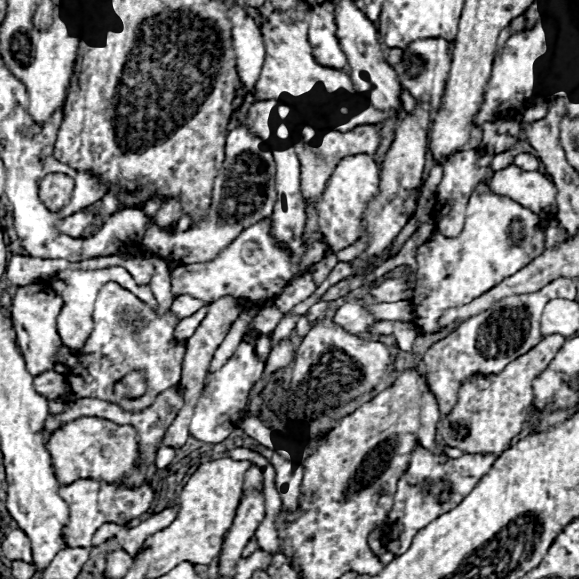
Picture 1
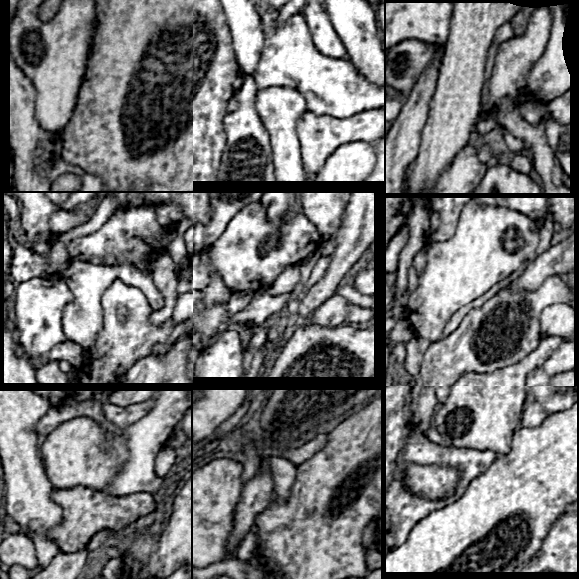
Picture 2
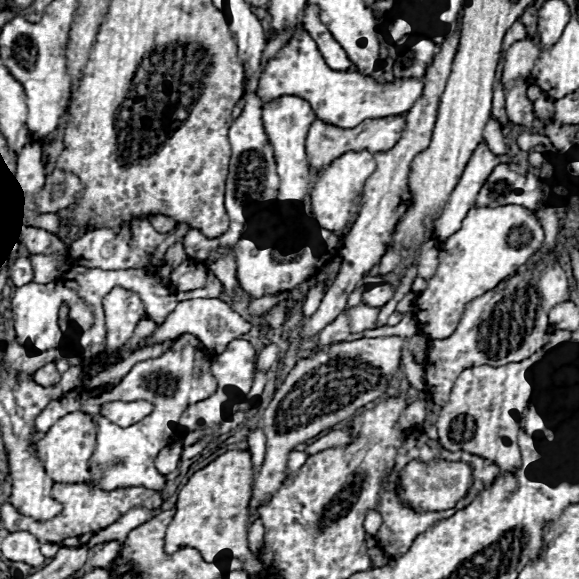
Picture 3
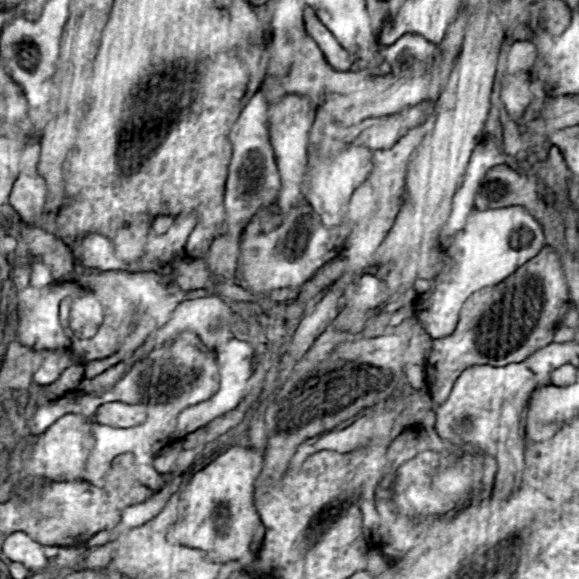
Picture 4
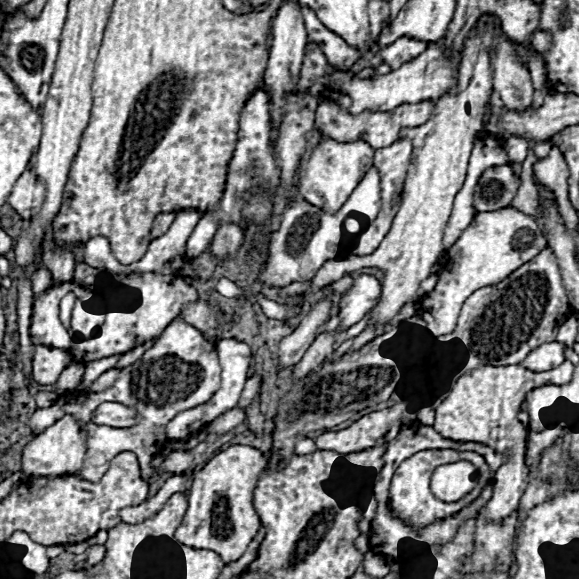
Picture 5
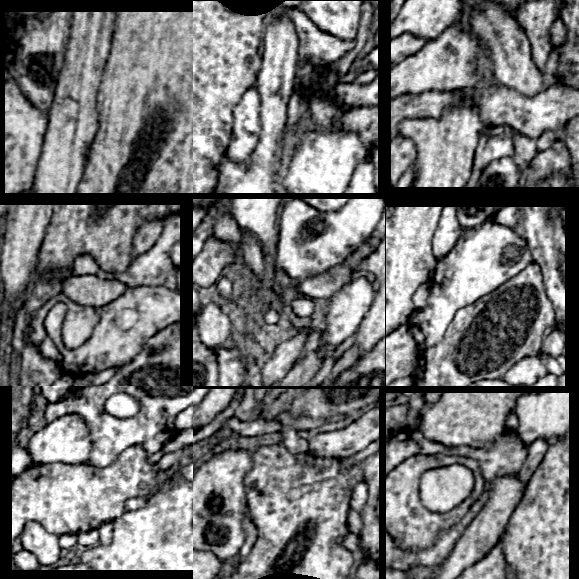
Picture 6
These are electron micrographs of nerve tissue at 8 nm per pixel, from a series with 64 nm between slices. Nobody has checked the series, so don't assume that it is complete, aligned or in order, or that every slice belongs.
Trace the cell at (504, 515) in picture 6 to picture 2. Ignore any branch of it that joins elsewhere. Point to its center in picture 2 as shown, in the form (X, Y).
(486, 401)

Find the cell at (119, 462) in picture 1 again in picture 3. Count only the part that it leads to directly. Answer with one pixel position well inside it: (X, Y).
(66, 450)

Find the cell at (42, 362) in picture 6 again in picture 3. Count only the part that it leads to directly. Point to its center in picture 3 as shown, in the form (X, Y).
(49, 376)

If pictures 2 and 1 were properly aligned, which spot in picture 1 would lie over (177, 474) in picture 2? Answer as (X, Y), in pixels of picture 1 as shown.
(180, 470)

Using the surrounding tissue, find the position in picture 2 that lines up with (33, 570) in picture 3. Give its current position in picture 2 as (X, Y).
(30, 574)

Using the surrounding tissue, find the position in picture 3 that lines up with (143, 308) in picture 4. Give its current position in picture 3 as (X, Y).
(143, 308)

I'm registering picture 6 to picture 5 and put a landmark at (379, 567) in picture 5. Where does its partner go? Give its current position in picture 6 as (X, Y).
(371, 569)

